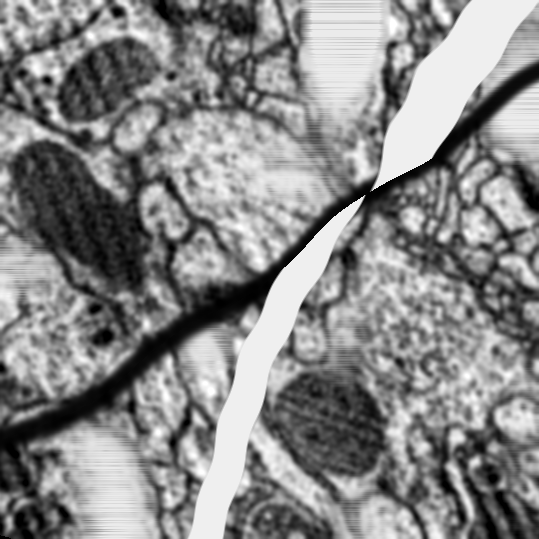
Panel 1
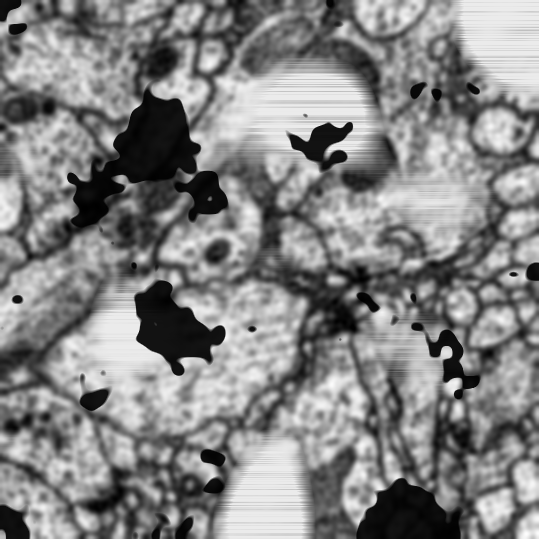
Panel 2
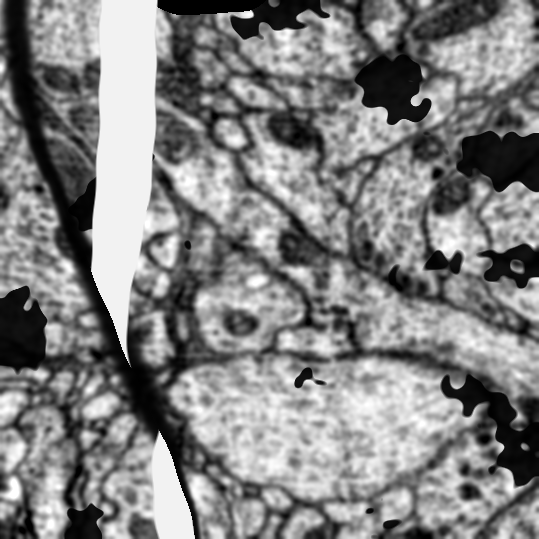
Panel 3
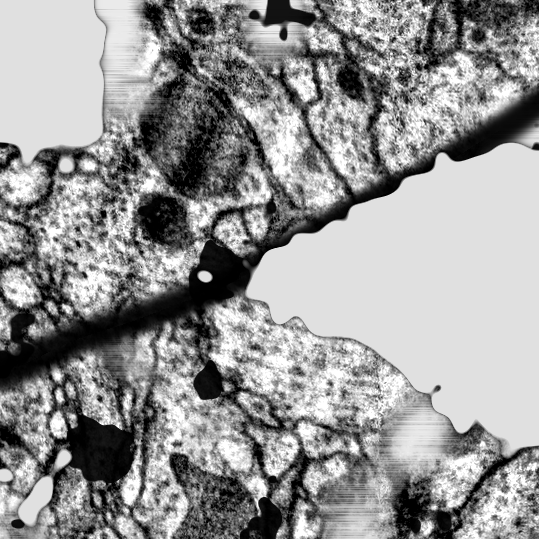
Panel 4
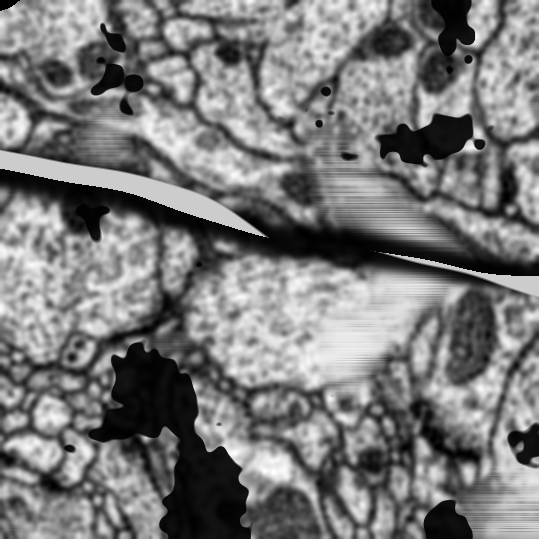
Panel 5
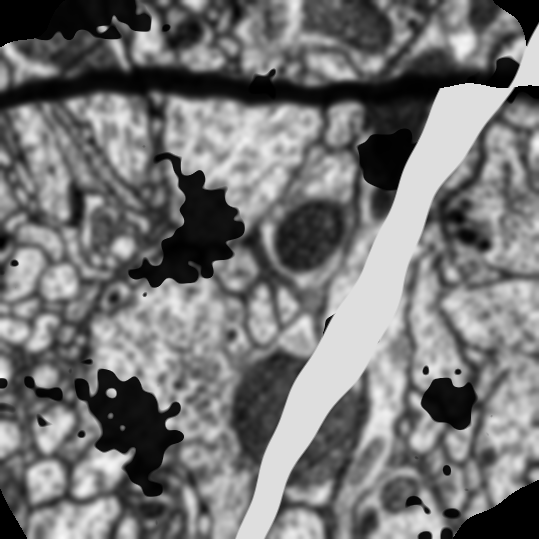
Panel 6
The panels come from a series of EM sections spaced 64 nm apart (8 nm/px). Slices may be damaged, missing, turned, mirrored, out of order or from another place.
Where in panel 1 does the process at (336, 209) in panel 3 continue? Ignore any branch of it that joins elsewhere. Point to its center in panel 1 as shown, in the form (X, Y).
(162, 404)

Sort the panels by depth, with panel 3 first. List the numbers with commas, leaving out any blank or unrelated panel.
3, 2, 4, 5, 6, 1

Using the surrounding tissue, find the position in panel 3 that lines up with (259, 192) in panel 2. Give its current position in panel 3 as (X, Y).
(189, 275)

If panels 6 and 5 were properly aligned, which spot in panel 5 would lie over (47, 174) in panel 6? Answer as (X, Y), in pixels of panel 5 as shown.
(129, 486)

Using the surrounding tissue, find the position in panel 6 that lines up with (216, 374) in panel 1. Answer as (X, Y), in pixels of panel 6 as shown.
(379, 368)

